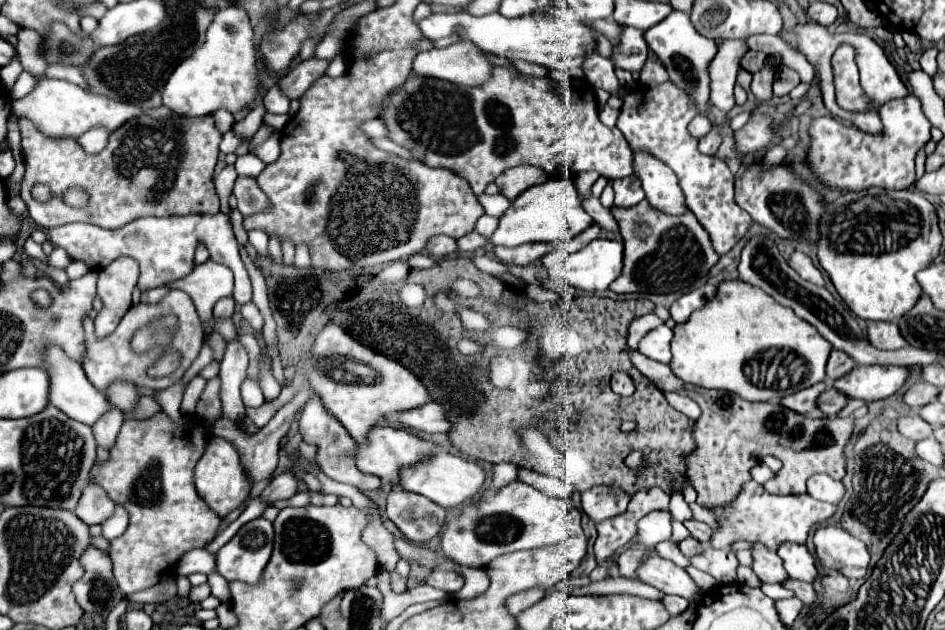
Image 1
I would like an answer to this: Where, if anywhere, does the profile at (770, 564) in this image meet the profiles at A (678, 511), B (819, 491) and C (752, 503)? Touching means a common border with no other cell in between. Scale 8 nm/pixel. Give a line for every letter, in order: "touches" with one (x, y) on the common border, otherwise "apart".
A: apart
B: apart
C: touches (764, 545)

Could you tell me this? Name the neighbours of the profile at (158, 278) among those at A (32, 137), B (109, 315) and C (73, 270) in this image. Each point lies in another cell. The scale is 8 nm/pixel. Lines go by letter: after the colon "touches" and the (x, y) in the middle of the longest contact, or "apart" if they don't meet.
A: touches (131, 221)
B: touches (128, 257)
C: touches (83, 262)

